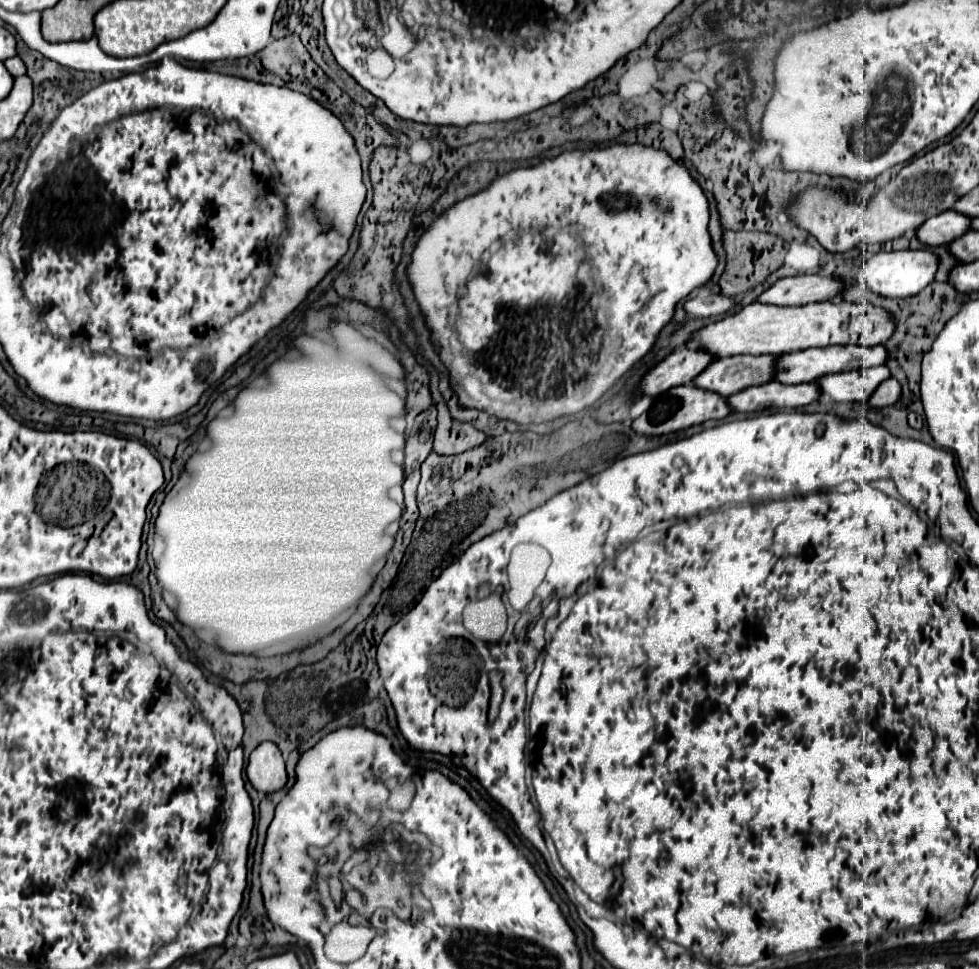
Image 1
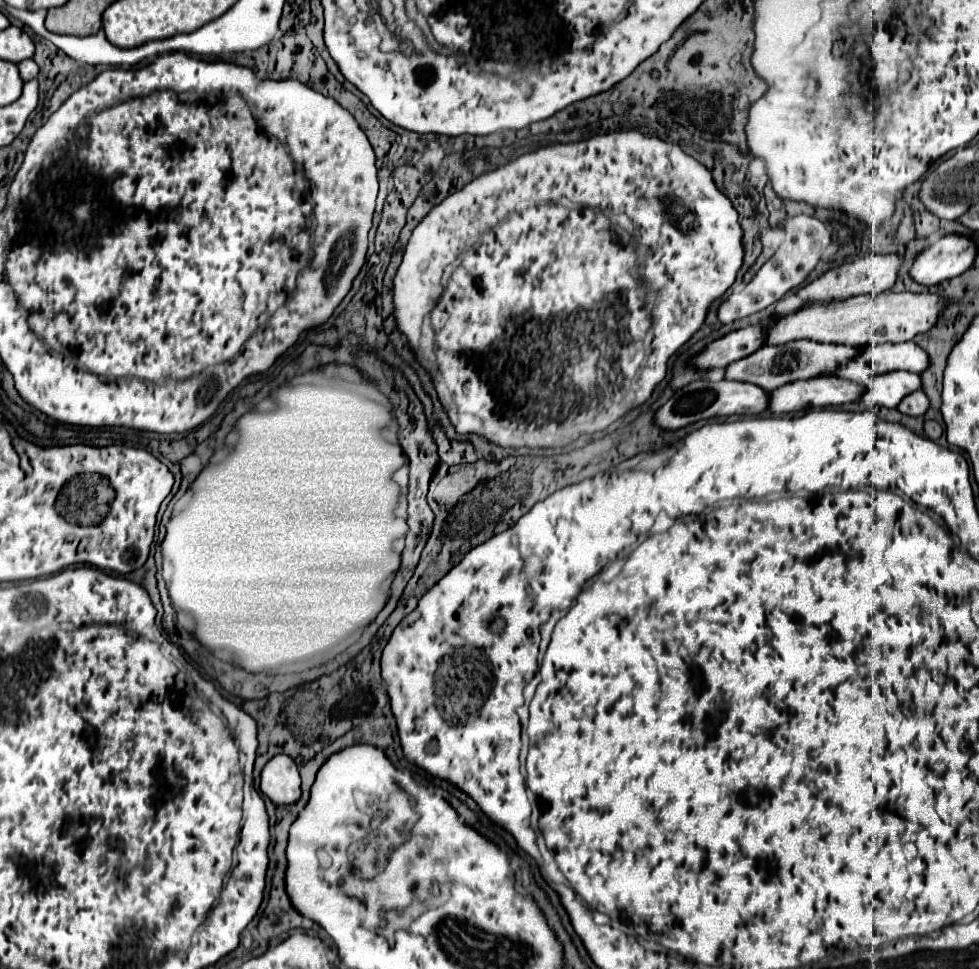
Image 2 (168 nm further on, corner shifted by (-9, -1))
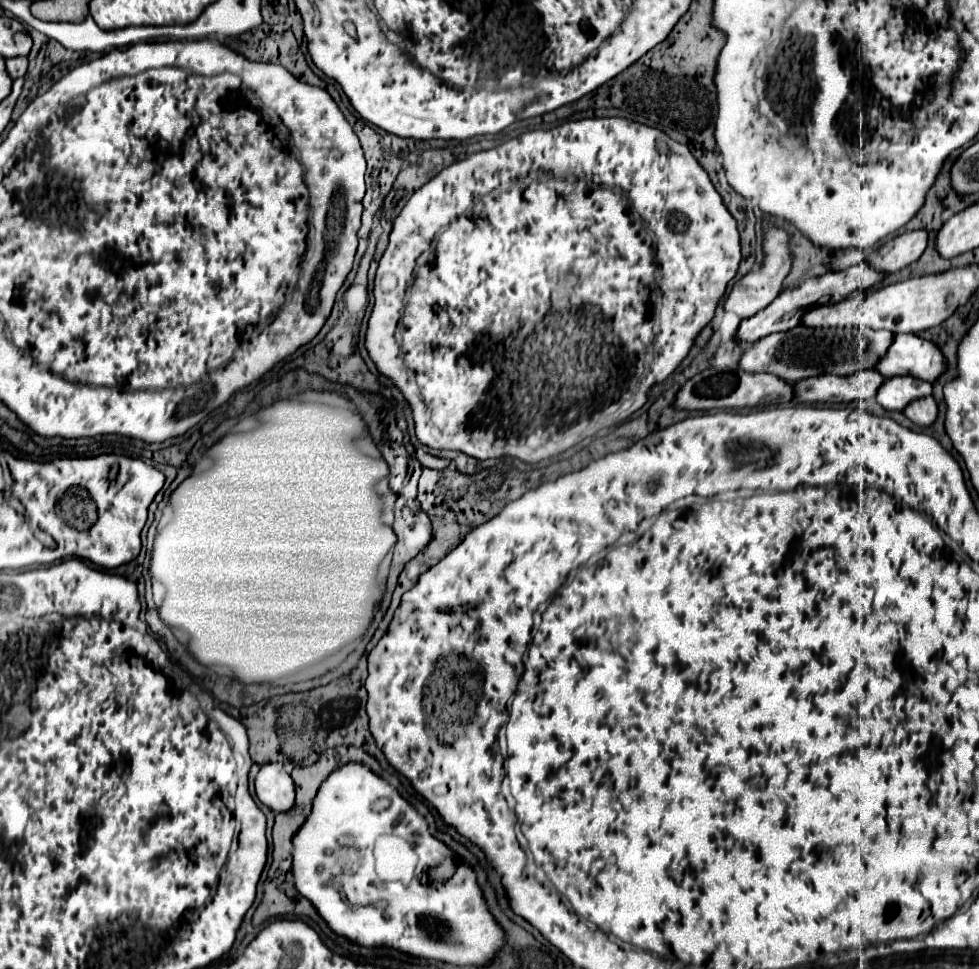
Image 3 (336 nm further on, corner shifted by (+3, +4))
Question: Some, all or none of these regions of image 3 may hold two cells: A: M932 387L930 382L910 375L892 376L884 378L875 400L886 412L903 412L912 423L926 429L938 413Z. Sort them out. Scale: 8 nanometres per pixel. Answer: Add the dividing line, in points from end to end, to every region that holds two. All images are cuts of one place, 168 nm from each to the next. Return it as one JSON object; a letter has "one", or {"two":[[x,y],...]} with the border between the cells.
{"A":{"two":[[931,396],[925,395],[914,398],[902,408],[903,411]]}}

